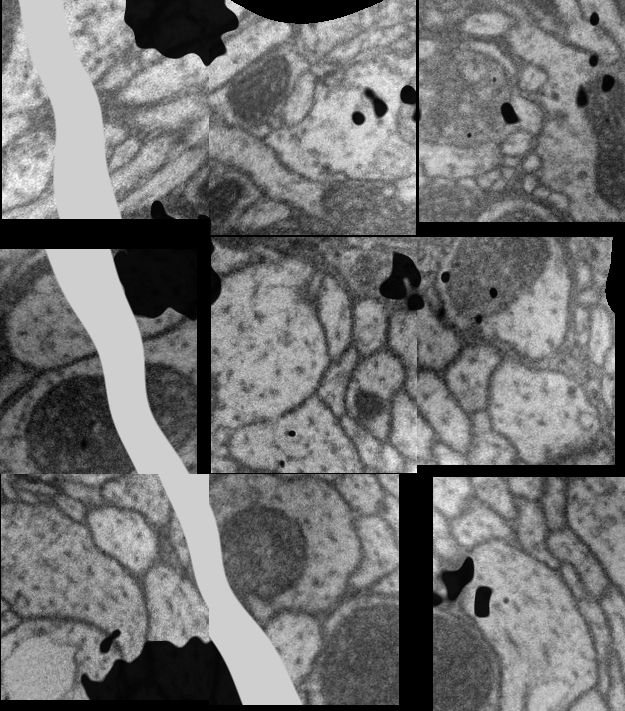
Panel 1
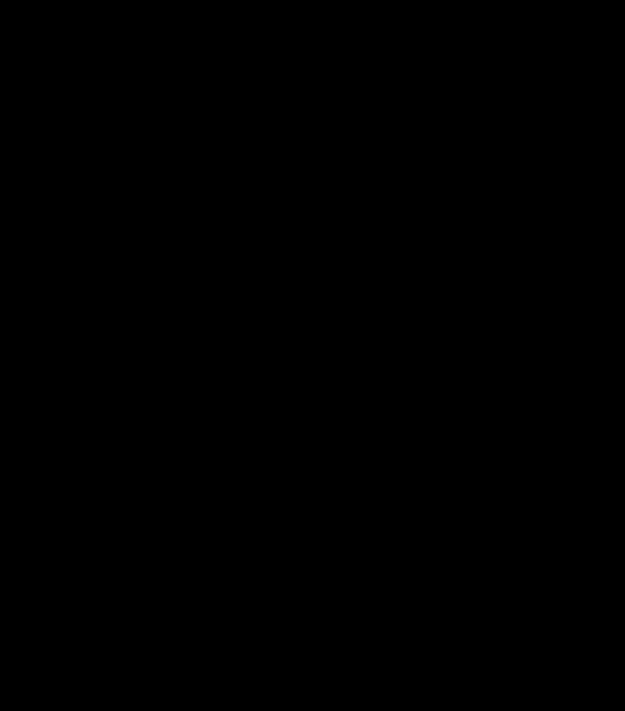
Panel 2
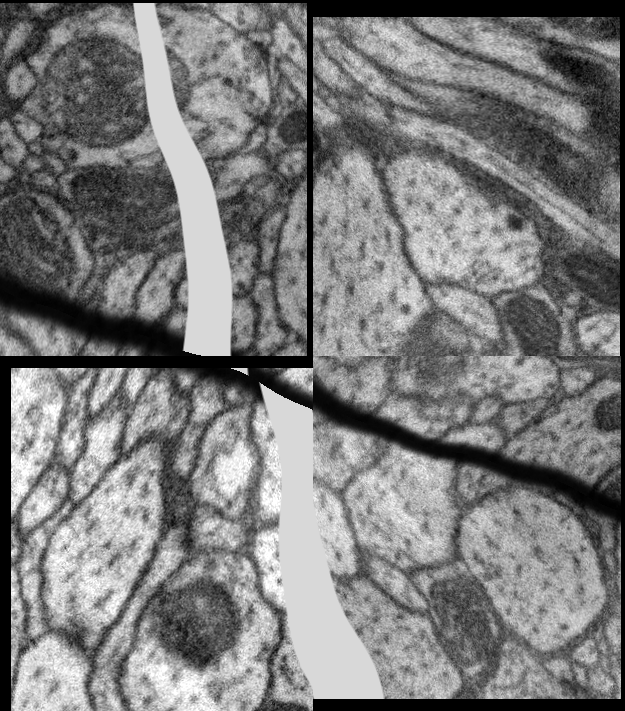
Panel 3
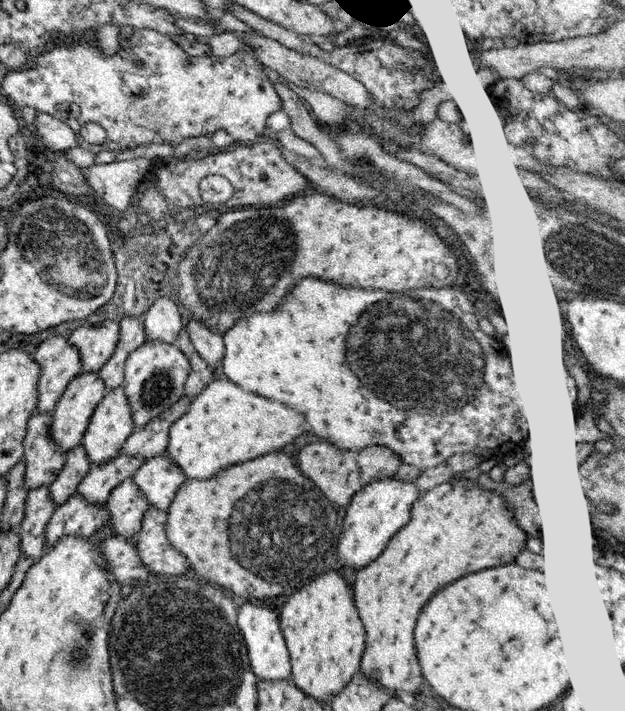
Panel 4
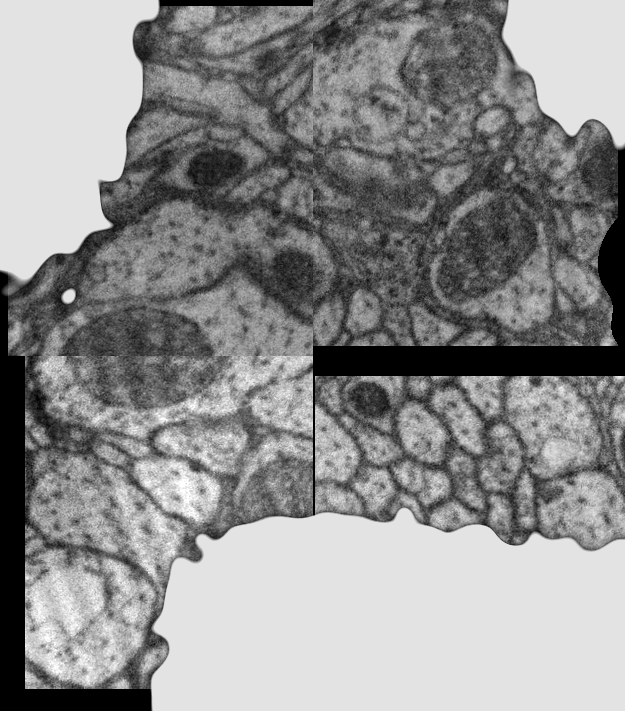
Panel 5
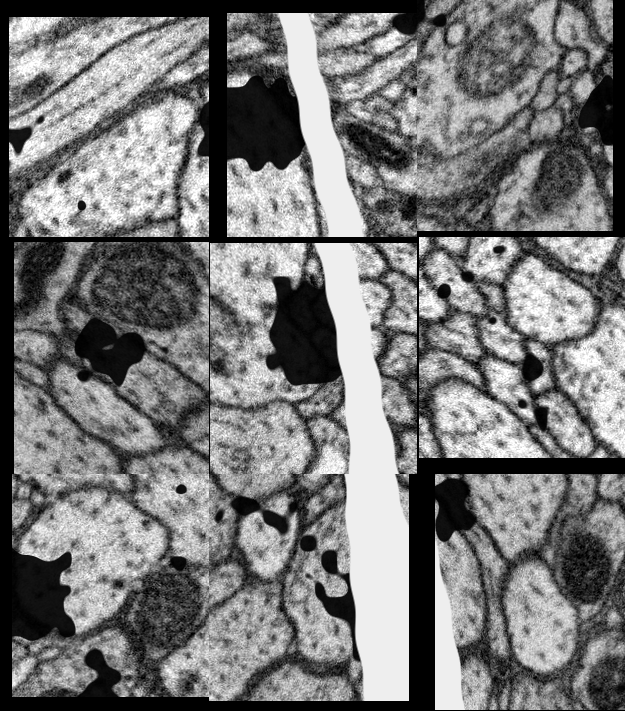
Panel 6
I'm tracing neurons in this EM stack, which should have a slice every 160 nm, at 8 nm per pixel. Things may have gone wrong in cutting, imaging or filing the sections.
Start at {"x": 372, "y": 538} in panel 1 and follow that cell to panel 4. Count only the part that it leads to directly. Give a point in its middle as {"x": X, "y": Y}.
{"x": 155, "y": 552}

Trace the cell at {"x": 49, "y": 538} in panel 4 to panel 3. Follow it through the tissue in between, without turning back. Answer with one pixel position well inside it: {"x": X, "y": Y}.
{"x": 153, "y": 409}

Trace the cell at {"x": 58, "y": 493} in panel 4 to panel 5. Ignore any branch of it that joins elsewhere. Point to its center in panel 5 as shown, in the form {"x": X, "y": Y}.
{"x": 461, "y": 467}

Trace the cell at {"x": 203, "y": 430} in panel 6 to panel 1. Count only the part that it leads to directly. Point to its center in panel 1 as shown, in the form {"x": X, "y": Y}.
{"x": 293, "y": 545}

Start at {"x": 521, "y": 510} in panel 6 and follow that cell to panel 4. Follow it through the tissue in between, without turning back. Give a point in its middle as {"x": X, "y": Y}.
{"x": 46, "y": 666}

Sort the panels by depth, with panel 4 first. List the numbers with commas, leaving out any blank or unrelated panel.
4, 5, 1, 3, 6

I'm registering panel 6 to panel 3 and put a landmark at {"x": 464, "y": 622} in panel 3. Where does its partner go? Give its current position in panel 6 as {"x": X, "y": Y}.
{"x": 156, "y": 627}

